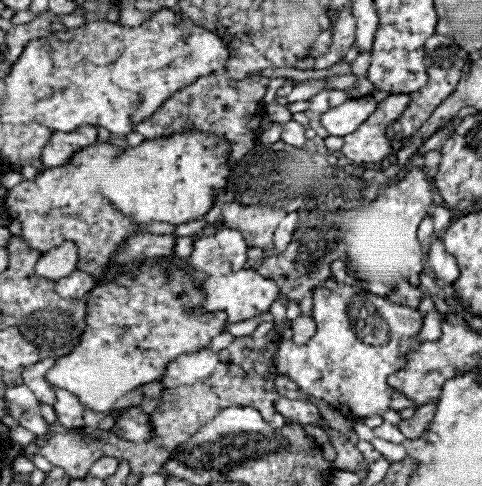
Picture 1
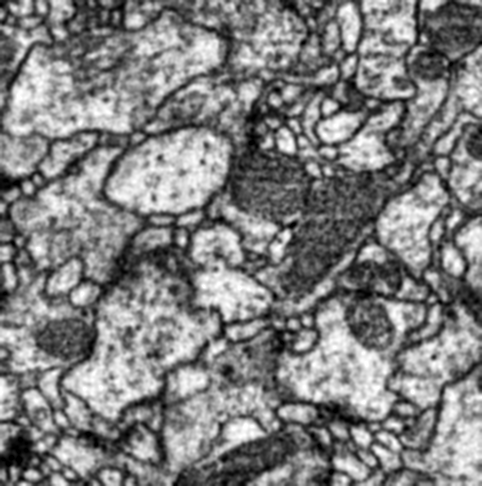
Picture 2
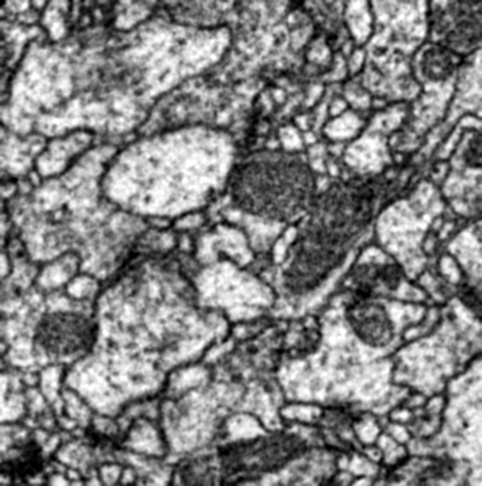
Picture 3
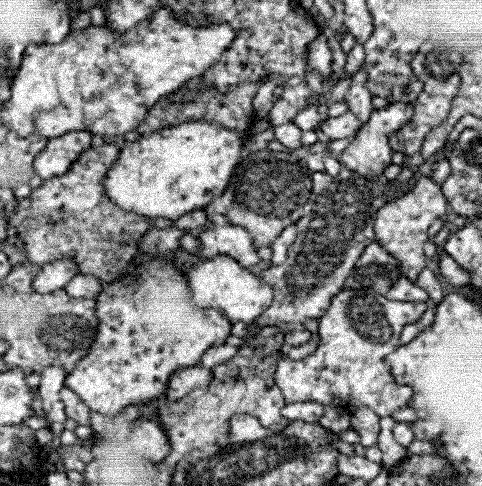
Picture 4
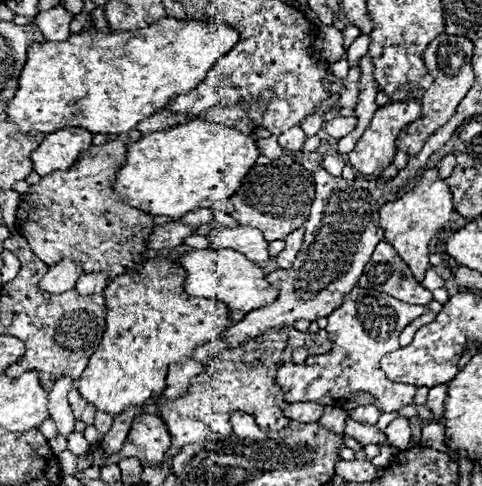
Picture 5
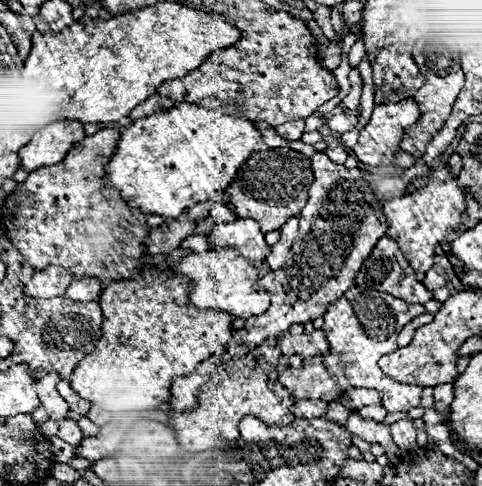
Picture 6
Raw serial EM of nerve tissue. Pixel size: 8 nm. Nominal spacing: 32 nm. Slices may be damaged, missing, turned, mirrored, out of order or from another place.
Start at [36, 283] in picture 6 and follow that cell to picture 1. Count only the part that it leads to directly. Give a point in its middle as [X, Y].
[62, 261]

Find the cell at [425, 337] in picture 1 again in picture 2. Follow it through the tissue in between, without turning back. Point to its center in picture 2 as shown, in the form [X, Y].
[435, 315]

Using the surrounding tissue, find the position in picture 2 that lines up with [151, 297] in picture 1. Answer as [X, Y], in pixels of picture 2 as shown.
[148, 293]

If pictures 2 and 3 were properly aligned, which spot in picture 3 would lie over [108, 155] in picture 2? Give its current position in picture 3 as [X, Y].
[102, 155]

